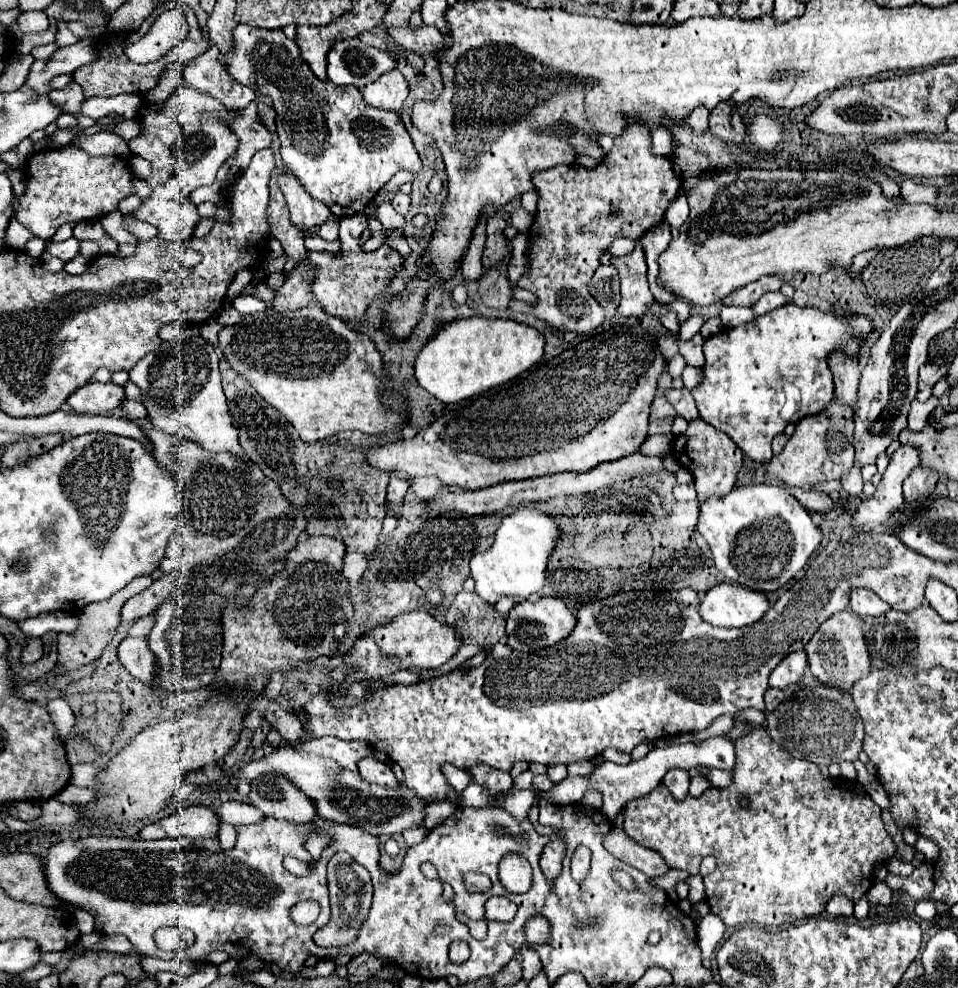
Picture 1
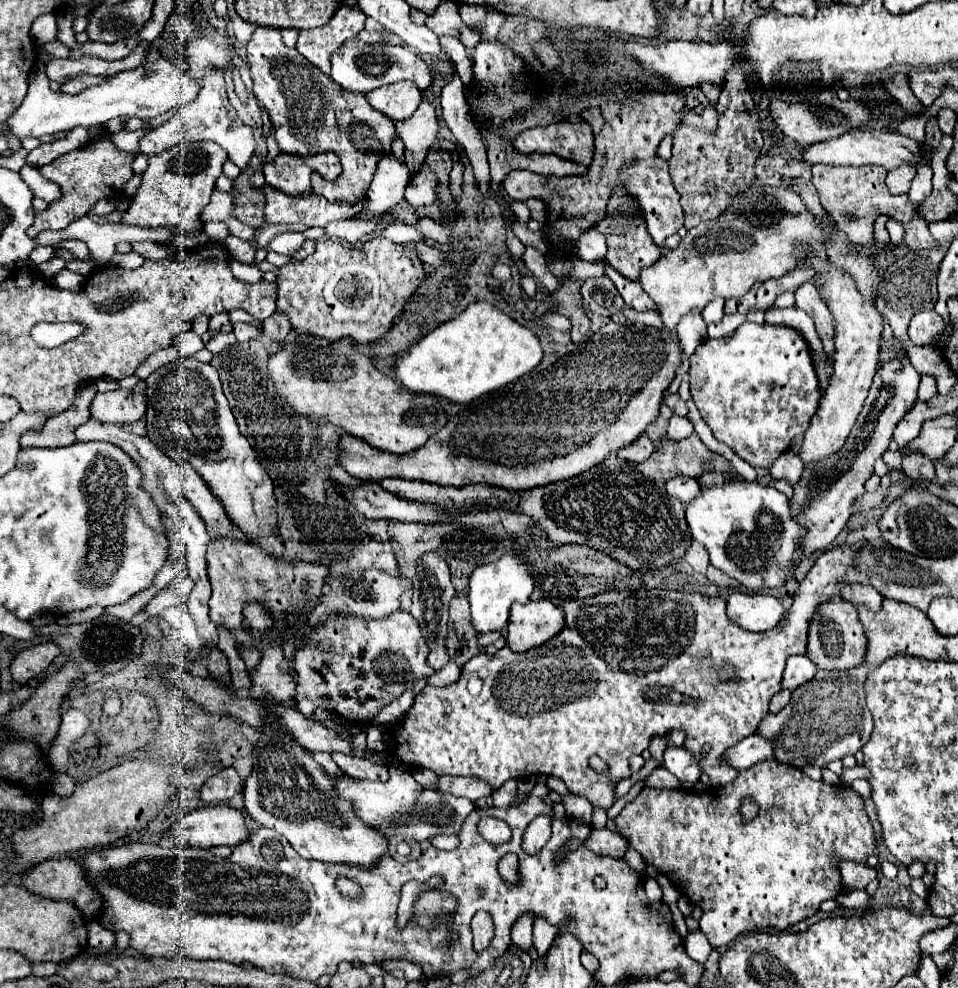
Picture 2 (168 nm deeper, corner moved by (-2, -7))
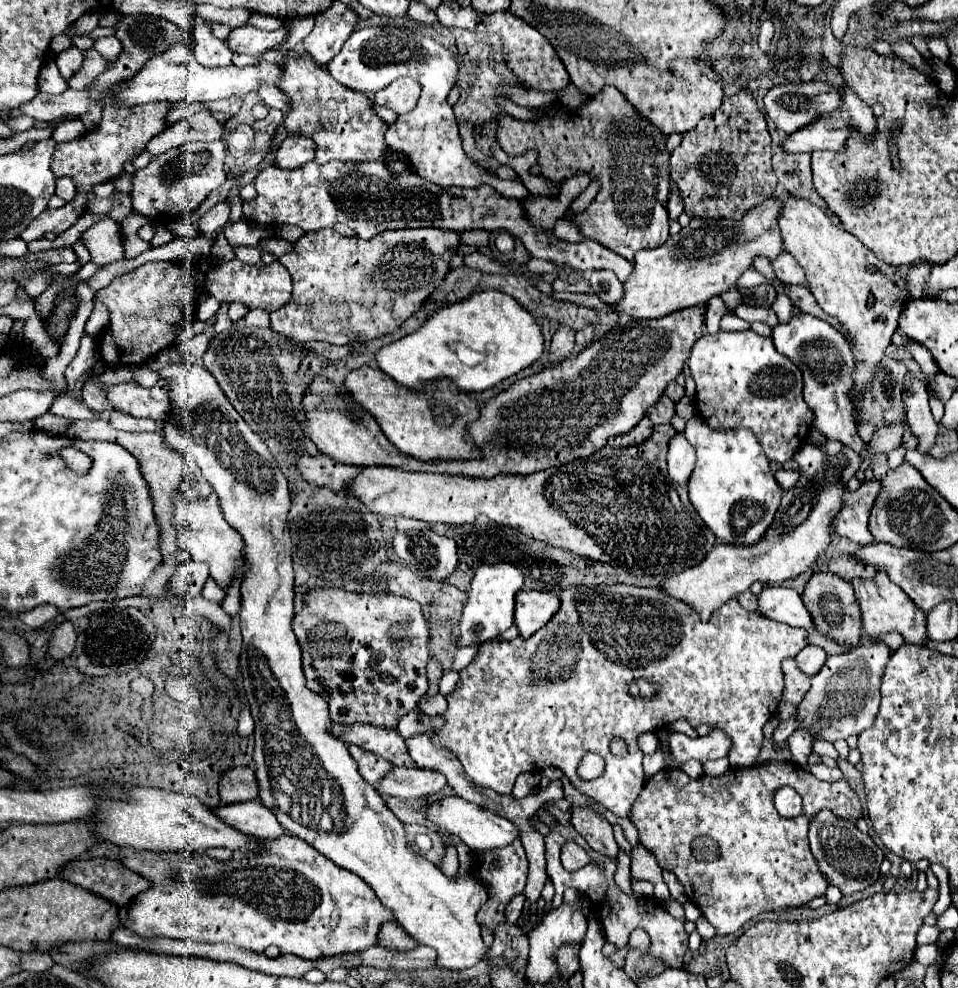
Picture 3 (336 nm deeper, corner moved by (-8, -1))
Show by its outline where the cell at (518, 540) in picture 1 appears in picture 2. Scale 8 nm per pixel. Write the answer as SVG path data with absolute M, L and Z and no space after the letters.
M511 551L511 553L505 553L495 563L475 567L475 571L469 577L469 595L467 595L471 603L471 617L473 617L475 629L485 633L485 631L495 631L505 627L511 605L515 601L527 603L533 591L535 591L533 571L531 571L531 565L523 559L523 555L517 555Z

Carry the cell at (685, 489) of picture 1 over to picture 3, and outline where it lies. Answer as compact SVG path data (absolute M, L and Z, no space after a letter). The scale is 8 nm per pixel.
M677 433L669 439L669 453L667 453L667 465L669 465L669 475L685 485L689 481L689 475L693 473L695 467L695 455L693 447L689 447L689 441L685 439L683 433Z

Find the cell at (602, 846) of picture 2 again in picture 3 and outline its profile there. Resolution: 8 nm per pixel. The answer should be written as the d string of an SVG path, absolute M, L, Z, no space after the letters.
M573 807L571 809L571 823L585 837L589 847L601 855L611 859L617 857L617 843L613 837L613 827L605 817L599 817L589 807Z

